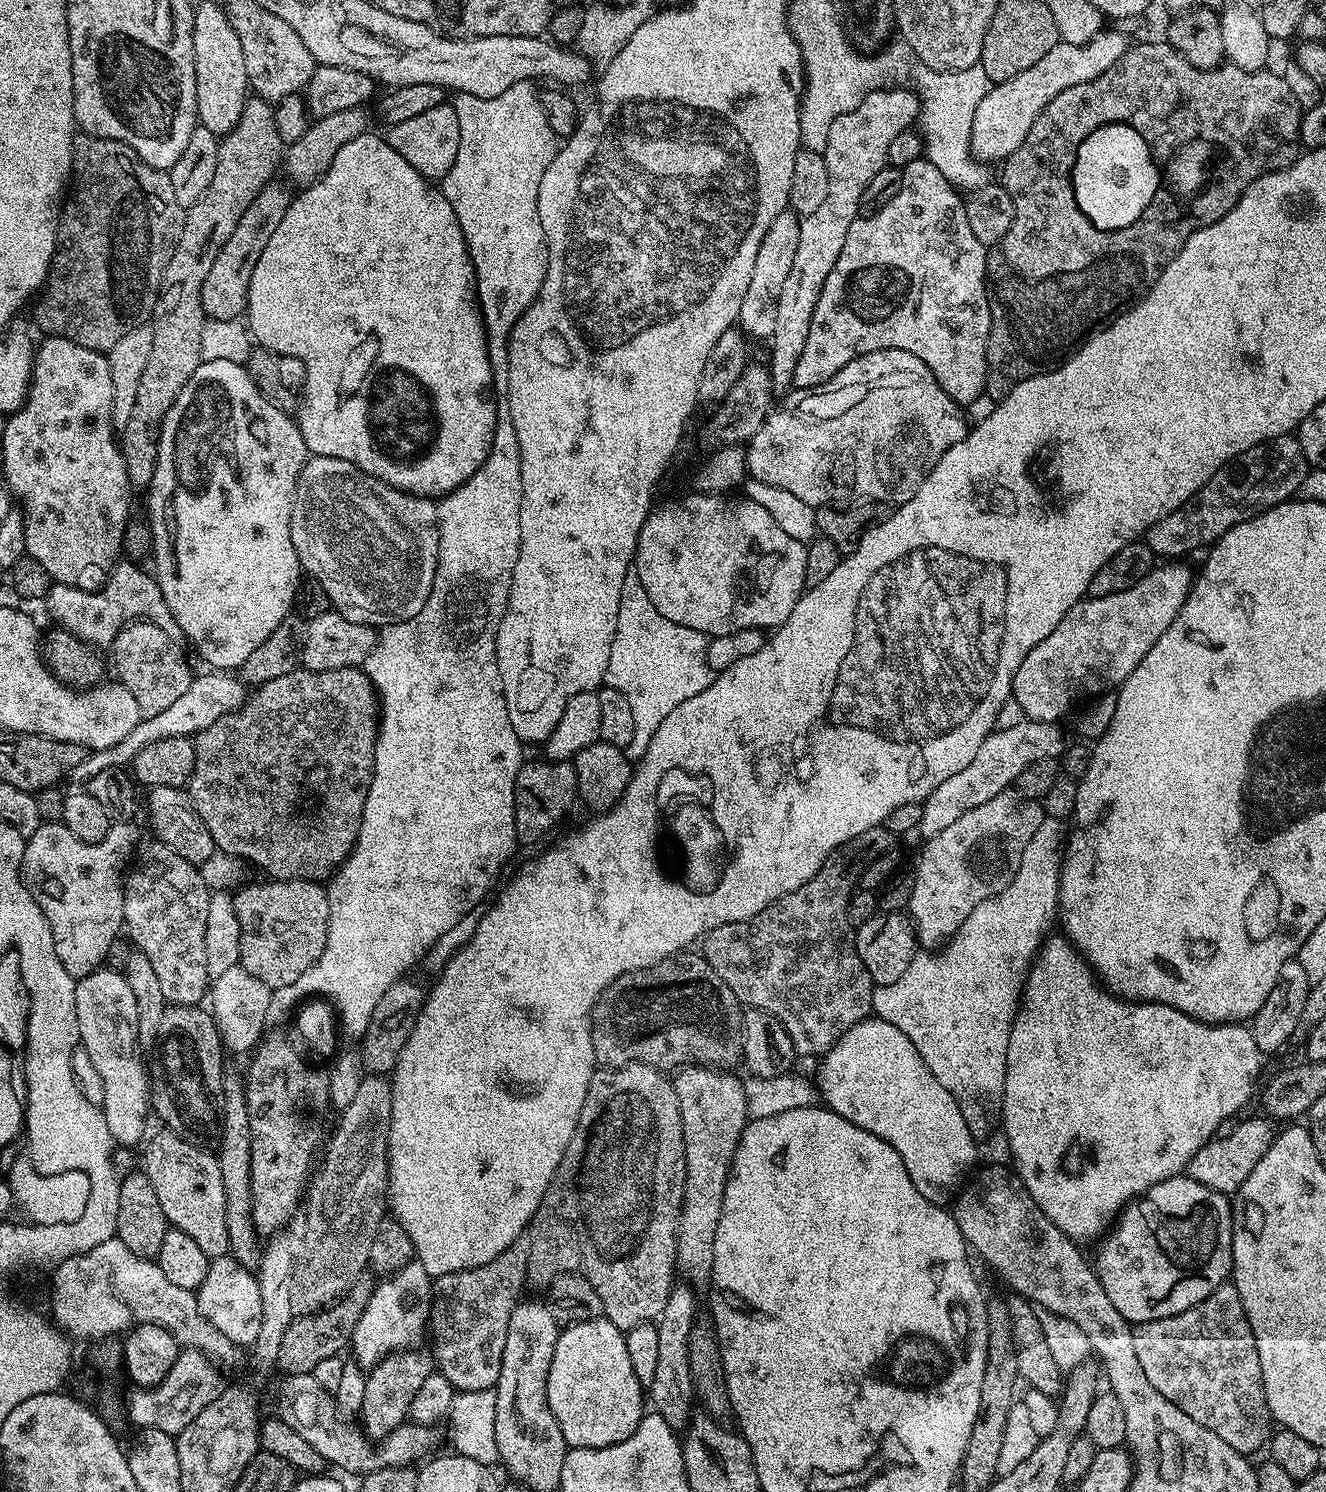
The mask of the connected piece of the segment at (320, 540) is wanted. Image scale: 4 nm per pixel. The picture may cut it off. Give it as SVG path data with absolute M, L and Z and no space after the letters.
M312 456L304 464L292 503L290 538L301 569L311 579L322 582L332 608L350 618L350 622L400 624L419 614L430 598L440 541L437 505L429 497L398 490L342 458Z

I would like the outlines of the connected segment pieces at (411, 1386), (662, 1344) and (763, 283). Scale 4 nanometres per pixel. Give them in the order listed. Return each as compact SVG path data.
M405 1351L401 1360L395 1360L395 1355L388 1355L378 1364L371 1365L364 1382L364 1397L358 1413L359 1419L364 1419L362 1428L373 1441L379 1442L391 1434L395 1428L409 1419L408 1411L414 1394L418 1394L418 1386L433 1375L434 1360L424 1352Z
M677 1283L666 1298L665 1309L655 1321L658 1330L658 1362L654 1374L647 1377L646 1396L655 1412L674 1430L687 1429L694 1415L694 1389L690 1374L688 1339L693 1324L698 1320L695 1295L697 1296L697 1293L687 1283Z
M791 210L780 212L774 218L774 222L770 222L770 230L766 230L762 246L758 246L758 258L754 258L754 274L750 274L750 290L746 290L742 298L738 321L740 331L753 341L754 339L767 341L774 334L774 321L778 315L778 294L782 294L782 286L790 274L790 266L794 266L800 222L801 217L795 212Z

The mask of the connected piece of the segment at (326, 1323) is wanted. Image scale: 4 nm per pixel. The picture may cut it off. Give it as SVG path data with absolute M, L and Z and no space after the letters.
M365 1274L356 1279L352 1288L334 1304L328 1305L320 1312L300 1314L282 1334L282 1350L278 1350L276 1368L290 1376L307 1376L318 1366L318 1362L331 1356L340 1356L349 1347L354 1330L358 1326L358 1318L362 1318L362 1310L366 1310L366 1302L370 1302L370 1294L374 1294L378 1280L375 1275Z

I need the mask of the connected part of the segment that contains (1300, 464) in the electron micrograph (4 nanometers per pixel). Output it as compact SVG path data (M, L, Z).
M1295 435L1270 438L1258 446L1250 446L1250 450L1240 452L1234 459L1221 466L1212 475L1210 482L1206 482L1202 490L1198 490L1186 503L1178 506L1178 510L1161 516L1160 520L1146 533L1148 548L1156 558L1184 558L1187 552L1196 552L1199 548L1207 549L1215 544L1222 534L1226 534L1226 530L1230 530L1238 522L1246 522L1258 513L1265 512L1267 508L1272 508L1275 504L1293 499L1299 493L1300 486L1309 470L1310 466L1302 454L1302 446Z

